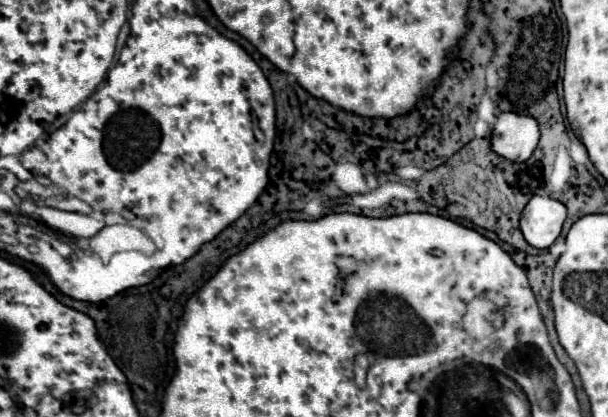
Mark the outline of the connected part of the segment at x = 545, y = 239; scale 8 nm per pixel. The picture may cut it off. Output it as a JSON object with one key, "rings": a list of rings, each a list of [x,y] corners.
{"rings":[[[532,196],[522,210],[520,230],[526,242],[534,248],[548,248],[562,230],[566,206],[550,196]]]}

